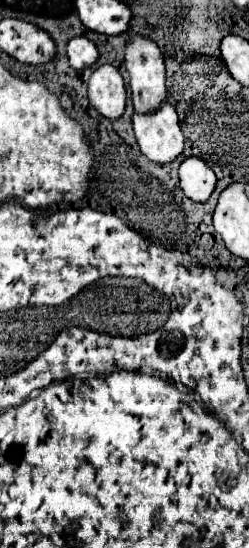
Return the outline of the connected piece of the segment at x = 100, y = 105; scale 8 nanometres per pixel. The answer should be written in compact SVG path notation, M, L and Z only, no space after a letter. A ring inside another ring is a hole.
M112 64L98 66L88 80L90 104L106 118L118 118L126 106L126 90L120 72Z

